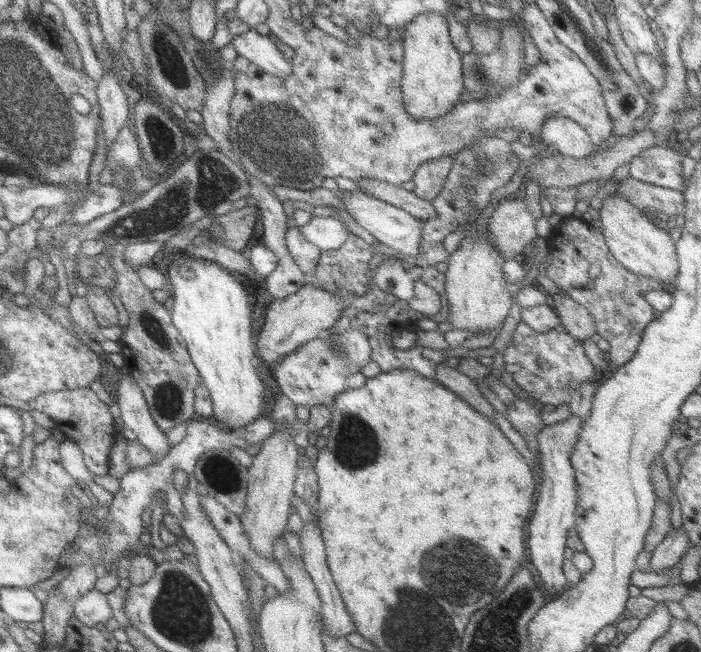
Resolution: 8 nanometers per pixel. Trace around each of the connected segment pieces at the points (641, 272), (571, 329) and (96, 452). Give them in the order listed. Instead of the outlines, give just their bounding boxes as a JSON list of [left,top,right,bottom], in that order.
[[600,195,678,290],[552,290,597,340],[27,387,118,477]]

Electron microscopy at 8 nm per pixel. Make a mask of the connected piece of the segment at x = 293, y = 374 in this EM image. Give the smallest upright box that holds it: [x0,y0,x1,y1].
[274,329,371,409]

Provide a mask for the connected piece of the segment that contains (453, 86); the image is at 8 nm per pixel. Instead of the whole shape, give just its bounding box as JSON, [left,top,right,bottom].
[400,12,465,120]

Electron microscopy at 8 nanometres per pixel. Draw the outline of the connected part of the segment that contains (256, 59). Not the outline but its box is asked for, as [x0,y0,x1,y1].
[229,29,292,77]

